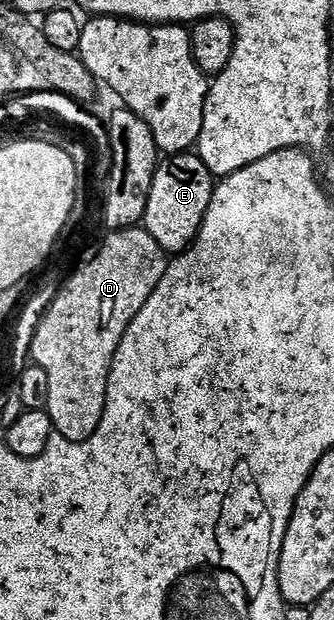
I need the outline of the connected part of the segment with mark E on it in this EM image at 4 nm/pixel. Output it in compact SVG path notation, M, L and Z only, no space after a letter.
M186 153L166 158L158 166L155 181L151 185L151 197L143 220L144 230L149 231L155 241L159 241L166 253L188 251L197 240L197 234L207 217L214 186L215 176L200 155Z

